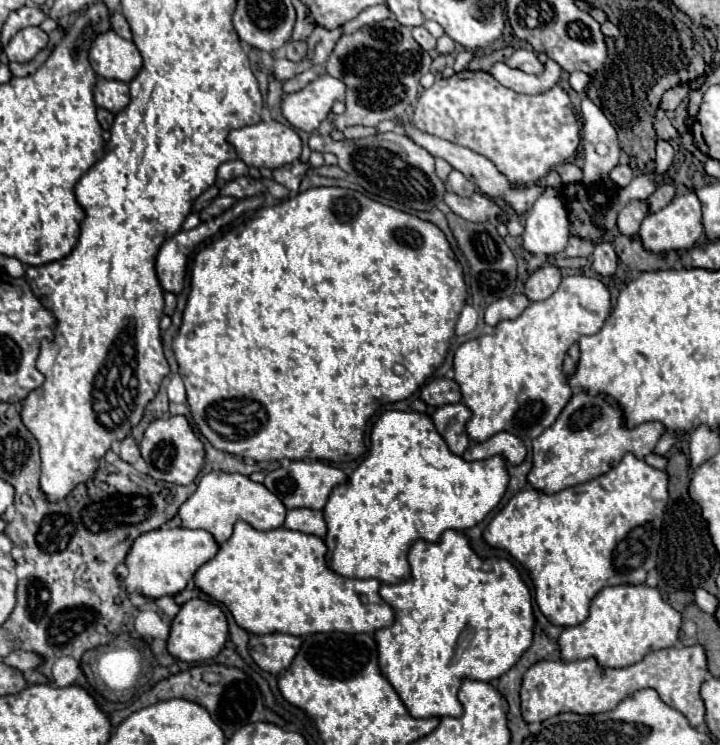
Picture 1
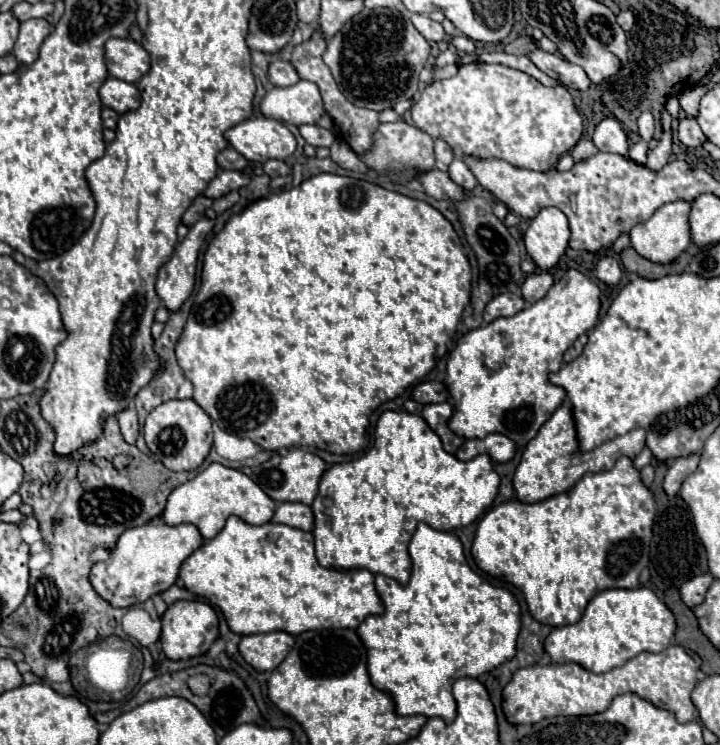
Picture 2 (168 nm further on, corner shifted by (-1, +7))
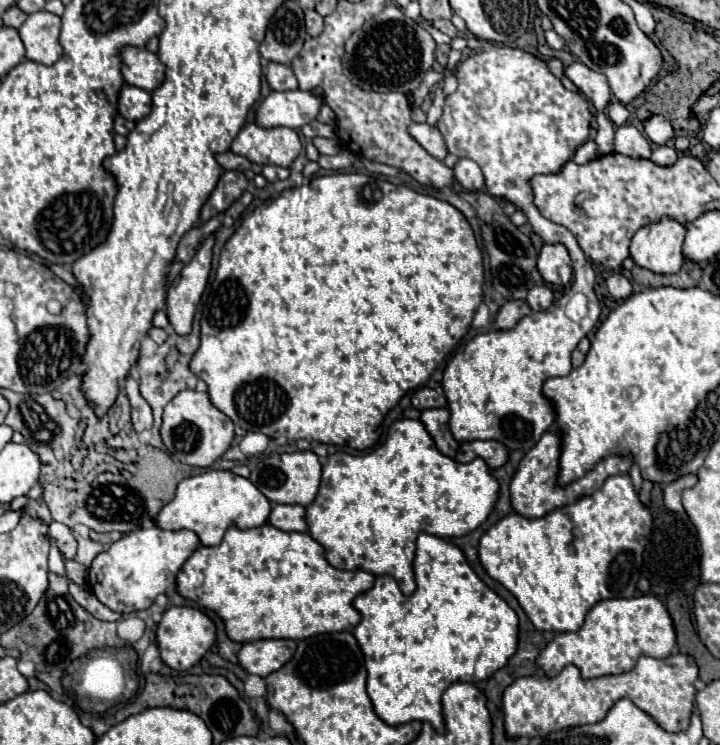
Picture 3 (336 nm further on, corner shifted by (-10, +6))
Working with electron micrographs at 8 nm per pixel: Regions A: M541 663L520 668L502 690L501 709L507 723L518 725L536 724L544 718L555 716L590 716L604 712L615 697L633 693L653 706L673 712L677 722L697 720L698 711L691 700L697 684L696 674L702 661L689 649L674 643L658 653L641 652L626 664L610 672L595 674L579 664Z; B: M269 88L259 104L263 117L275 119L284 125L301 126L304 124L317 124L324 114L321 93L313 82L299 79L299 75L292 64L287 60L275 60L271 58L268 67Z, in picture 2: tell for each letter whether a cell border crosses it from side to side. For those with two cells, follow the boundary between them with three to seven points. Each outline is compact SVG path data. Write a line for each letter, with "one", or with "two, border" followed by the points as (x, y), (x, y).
A: one
B: two, border (300, 79), (291, 85), (271, 87)

